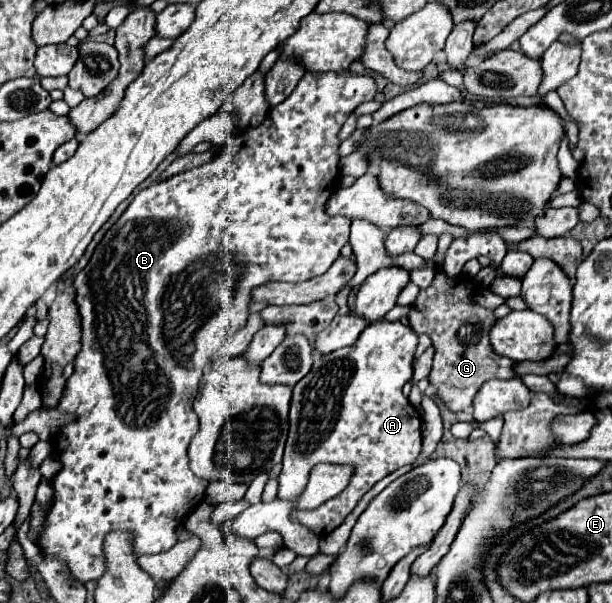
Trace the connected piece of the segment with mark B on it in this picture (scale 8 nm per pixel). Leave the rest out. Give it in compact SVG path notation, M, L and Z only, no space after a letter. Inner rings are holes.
M306 71L302 81L296 85L292 95L284 99L282 103L274 105L262 125L242 129L238 131L240 135L230 137L230 141L220 149L218 155L214 155L208 163L178 173L166 181L160 181L156 185L150 185L148 189L142 189L128 209L122 213L122 217L110 227L110 231L104 235L104 239L98 243L94 249L94 255L90 263L76 275L74 287L76 287L76 301L78 309L82 315L82 349L74 361L76 371L68 379L68 387L64 391L62 401L58 403L58 411L66 411L78 417L78 421L66 425L58 435L50 439L52 451L60 457L62 469L58 471L58 477L54 477L54 505L52 511L48 513L46 527L42 533L42 549L54 557L62 557L62 561L68 561L70 571L78 581L94 581L102 575L104 569L104 557L102 557L102 541L106 531L114 529L128 529L136 533L134 545L136 545L136 555L146 555L146 553L162 553L168 551L176 543L176 527L182 525L182 517L190 511L192 503L198 505L198 501L204 499L208 481L196 477L190 467L188 467L188 443L190 437L198 429L198 417L192 409L194 395L198 393L198 383L202 377L202 367L214 359L218 349L224 345L224 341L234 335L248 317L248 307L250 307L250 297L252 289L266 285L270 281L308 281L312 277L318 277L330 269L330 265L340 257L342 247L348 243L350 237L350 219L346 217L330 217L326 213L326 201L330 195L340 187L340 171L338 171L338 161L340 161L340 139L338 133L348 119L348 115L364 101L372 101L376 97L376 81L372 75L354 75L354 73L310 73ZM132 357L140 357L140 365L126 365Z

